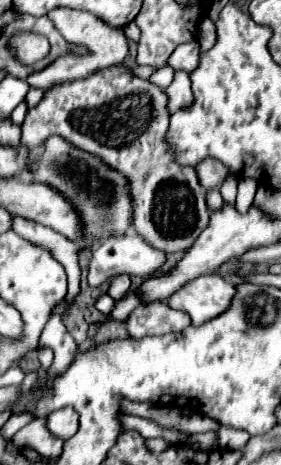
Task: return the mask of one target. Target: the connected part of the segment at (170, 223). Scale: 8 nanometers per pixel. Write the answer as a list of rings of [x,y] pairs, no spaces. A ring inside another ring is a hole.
[[[116,65],[94,71],[84,79],[66,81],[66,83],[46,89],[42,101],[36,107],[28,109],[28,115],[22,123],[22,141],[30,149],[38,149],[50,135],[60,135],[66,141],[70,141],[72,145],[76,145],[78,149],[100,157],[112,169],[124,173],[130,179],[130,191],[134,197],[136,233],[140,237],[144,237],[144,241],[148,241],[148,245],[152,245],[154,249],[160,249],[166,255],[186,251],[194,245],[198,233],[204,231],[210,221],[210,209],[206,205],[206,189],[200,185],[200,181],[196,177],[196,169],[180,165],[174,157],[174,151],[168,149],[166,133],[168,133],[170,111],[166,107],[168,97],[164,93],[164,89],[150,83],[148,79],[140,79],[133,74],[122,87],[116,87],[110,83],[110,79],[114,79],[118,75],[118,71],[114,67]]]

